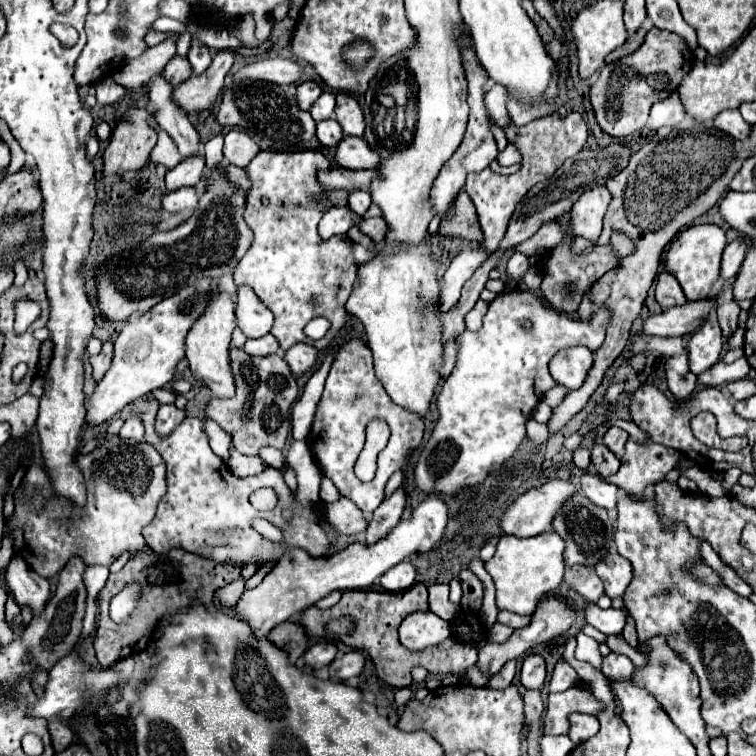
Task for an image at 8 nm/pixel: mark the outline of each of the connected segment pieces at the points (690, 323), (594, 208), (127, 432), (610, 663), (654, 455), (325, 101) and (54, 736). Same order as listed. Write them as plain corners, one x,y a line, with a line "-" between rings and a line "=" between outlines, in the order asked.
712,297
696,303
686,303
682,307
670,307
658,315
650,315
642,325
642,333
650,337
688,335
700,327
700,323
708,317
712,307
714,307
=
588,195
588,203
580,203
580,209
572,209
572,231
578,237
596,241
602,231
602,217
610,205
612,195
=
128,417
124,421
124,427
120,429
120,437
122,439
136,439
136,441
142,441
144,437
144,427
142,427
142,421
138,417
=
610,653
604,657
602,661
602,673
612,679
612,681
622,681
622,679
630,679
634,671
632,661
626,655
618,655
618,653
=
626,443
626,453
622,457
622,467
608,481
622,487
628,495
644,497
648,485
664,479
664,475
680,463
684,455
670,447
658,443
=
324,91
324,93
316,99
316,103
312,105
310,115
312,115
314,121
322,121
322,119
332,117
332,113
334,113
334,93
=
52,719
52,721
48,723
48,733
50,733
52,747
54,747
56,753
64,751
64,749
70,745
72,737
74,737
74,733
70,731
70,727
68,727
66,723
62,723
60,719

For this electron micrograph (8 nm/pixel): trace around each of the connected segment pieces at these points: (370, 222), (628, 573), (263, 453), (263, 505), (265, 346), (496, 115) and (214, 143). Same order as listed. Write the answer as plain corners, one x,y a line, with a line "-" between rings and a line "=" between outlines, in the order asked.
372,217
372,219
362,219
360,223
360,231
364,235
368,235
374,243
380,243
386,235
386,223
382,217
=
610,551
598,565
596,573
604,579
604,589
608,597
624,595
628,583
632,581
632,567
628,559
622,559
618,551
=
265,447
260,450
259,457
268,465
281,468
285,464
285,457
283,462
283,454
280,450
273,447
=
258,489
250,495
250,503
258,509
258,511
270,511
276,505
276,493
272,489
=
264,335
260,339
248,339
244,345
244,351
248,355
272,355
278,351
278,341
274,335
=
498,83
486,93
486,109
488,109
492,121
500,127
514,125
508,115
508,109
506,109
508,101
510,101
510,91
506,91
506,87
502,87
=
217,135
204,145
206,168
212,170
223,160
224,136

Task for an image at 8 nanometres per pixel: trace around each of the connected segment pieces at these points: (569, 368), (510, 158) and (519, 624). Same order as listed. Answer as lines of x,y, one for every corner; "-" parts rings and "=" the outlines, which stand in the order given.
586,347
562,349
550,361
550,375
556,383
564,385
566,389
578,389
584,383
588,369
592,367
592,361
594,355
=
508,143
506,149
502,153
498,153
496,161
502,165
502,167
510,167
510,165
518,165
522,161
522,155
518,151
518,147
514,147
514,143
=
499,611
497,622
510,626
513,629
519,629
527,626
530,623
530,617
520,616
509,611

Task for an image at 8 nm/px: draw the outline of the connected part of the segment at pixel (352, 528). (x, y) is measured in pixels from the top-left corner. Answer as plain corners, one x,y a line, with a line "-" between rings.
340,497
340,501
336,501
332,505
324,505
324,513
336,531
350,535
350,537
366,531
366,527
368,527
364,513
346,497

